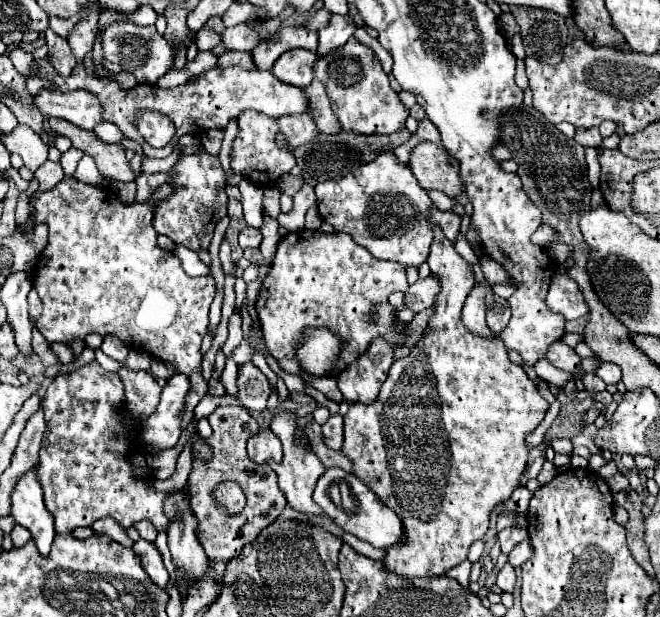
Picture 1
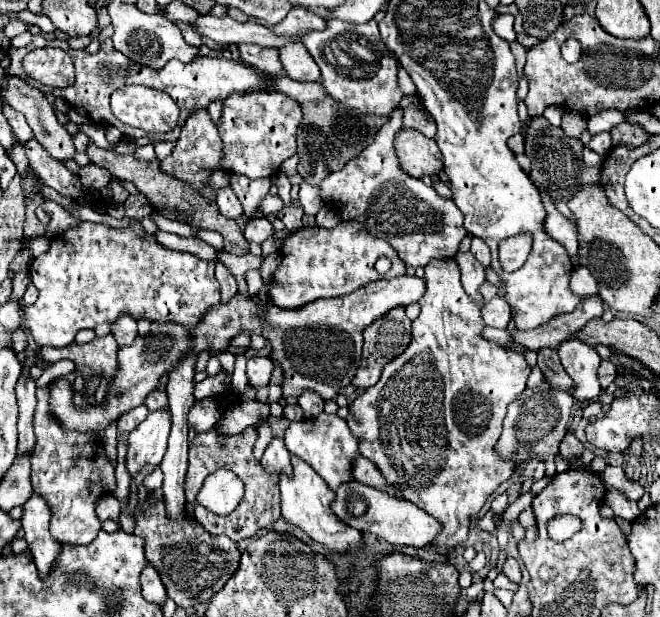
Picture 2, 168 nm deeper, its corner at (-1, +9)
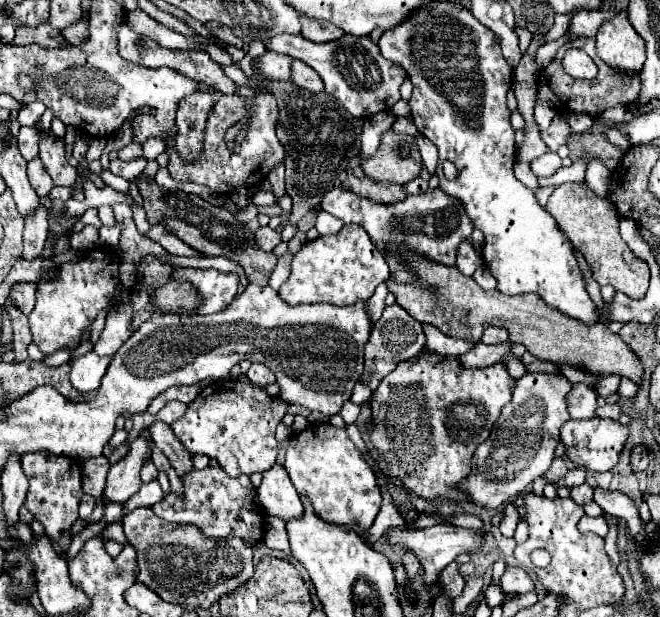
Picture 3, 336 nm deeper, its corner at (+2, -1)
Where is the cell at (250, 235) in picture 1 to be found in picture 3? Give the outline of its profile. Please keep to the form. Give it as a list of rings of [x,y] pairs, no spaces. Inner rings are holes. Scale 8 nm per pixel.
[[[264,226],[254,232],[254,240],[264,252],[270,252],[274,246],[280,244],[280,234],[276,230],[272,230],[270,226]]]

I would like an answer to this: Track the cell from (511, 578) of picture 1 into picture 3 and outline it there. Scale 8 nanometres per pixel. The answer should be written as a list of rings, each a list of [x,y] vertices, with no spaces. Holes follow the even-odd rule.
[[[506,566],[506,572],[500,578],[500,586],[504,592],[510,594],[526,594],[534,590],[534,582],[530,574],[520,566]]]

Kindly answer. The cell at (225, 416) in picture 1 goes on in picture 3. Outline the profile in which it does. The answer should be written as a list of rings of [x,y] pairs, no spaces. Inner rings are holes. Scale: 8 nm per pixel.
[[[208,466],[204,470],[192,468],[186,472],[182,478],[184,492],[182,496],[178,494],[168,494],[152,506],[152,510],[168,520],[168,522],[184,522],[184,524],[194,524],[200,528],[204,536],[210,538],[228,538],[236,536],[242,538],[246,544],[256,546],[264,540],[264,522],[268,514],[264,512],[264,506],[260,504],[260,498],[256,494],[256,488],[250,482],[250,476],[238,476],[230,478],[220,466]]]

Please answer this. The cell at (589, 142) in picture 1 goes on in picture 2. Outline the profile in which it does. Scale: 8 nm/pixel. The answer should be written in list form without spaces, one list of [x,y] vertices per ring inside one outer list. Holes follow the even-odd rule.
[[[565,110],[563,112],[563,122],[561,128],[567,136],[571,138],[579,138],[579,134],[587,128],[587,118],[575,110]]]

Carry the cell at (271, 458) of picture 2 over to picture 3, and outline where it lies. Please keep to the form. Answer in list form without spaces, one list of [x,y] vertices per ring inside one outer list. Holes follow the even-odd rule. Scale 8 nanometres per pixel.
[[[274,464],[270,470],[262,474],[262,484],[258,486],[258,496],[266,514],[278,516],[284,522],[296,516],[302,516],[304,508],[296,488],[288,480],[288,472],[284,466]]]

